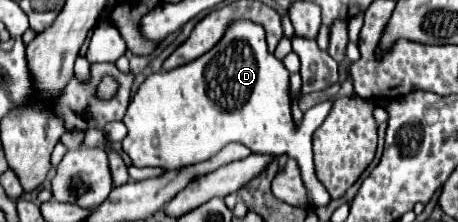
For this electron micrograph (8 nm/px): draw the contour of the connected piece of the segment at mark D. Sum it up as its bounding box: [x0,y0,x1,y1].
[122,21,332,206]

